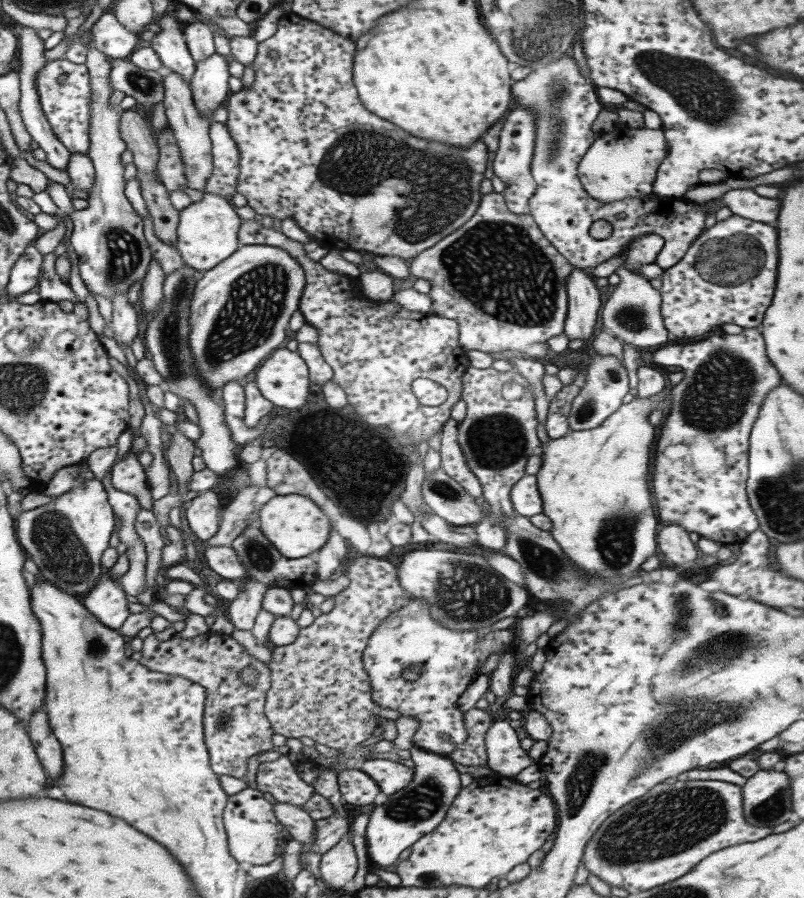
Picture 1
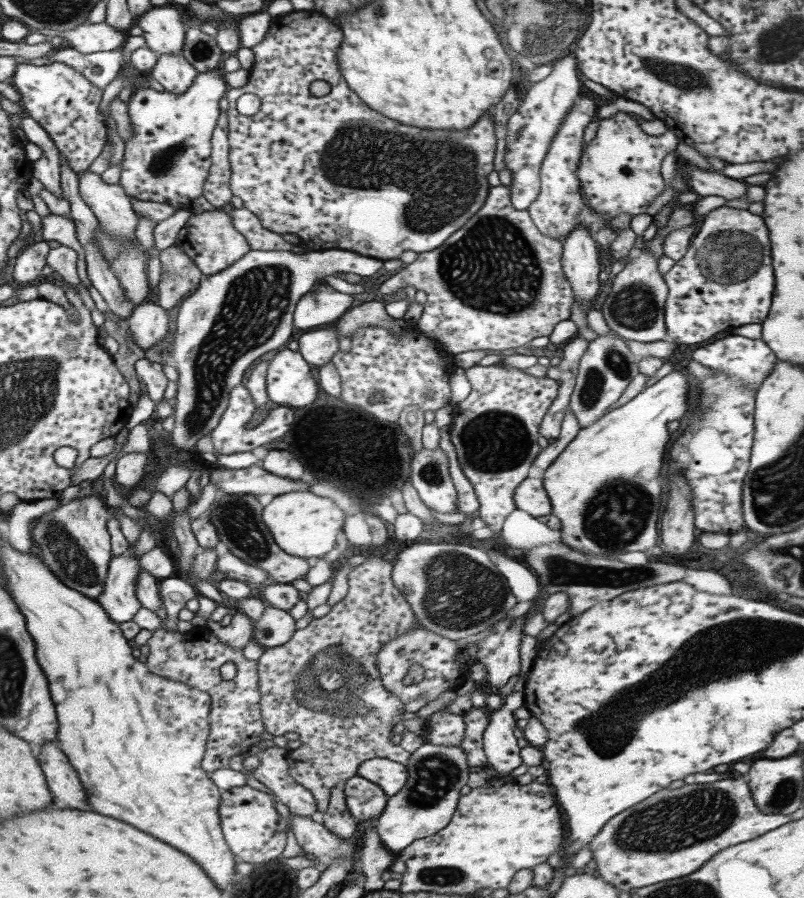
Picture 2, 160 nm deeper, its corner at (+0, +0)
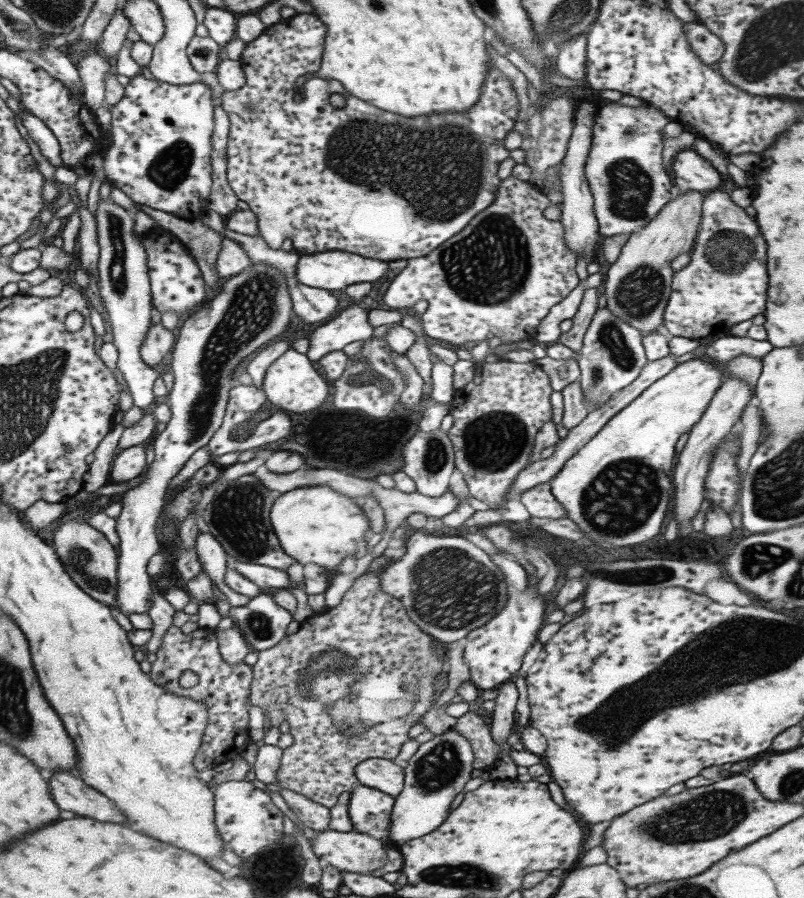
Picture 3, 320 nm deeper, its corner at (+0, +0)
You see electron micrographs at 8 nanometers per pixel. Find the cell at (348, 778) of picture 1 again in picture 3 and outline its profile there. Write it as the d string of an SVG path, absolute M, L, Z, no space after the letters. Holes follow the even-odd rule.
M355 783L348 800L348 816L352 830L359 833L369 830L388 830L389 816L394 797Z

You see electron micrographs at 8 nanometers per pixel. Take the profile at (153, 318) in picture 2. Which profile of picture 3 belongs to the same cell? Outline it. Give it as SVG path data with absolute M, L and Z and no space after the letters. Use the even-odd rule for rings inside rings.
M163 322L157 325L151 323L146 343L141 347L141 354L149 366L159 366L175 346L175 332L167 329Z

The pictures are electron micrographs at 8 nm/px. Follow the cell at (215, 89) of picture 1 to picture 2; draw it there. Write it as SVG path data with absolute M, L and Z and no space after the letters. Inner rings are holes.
M217 67L207 72L199 72L183 94L164 90L159 92L149 86L137 87L127 101L134 135L125 142L119 182L125 187L127 195L151 203L173 205L177 209L188 210L192 202L203 193L204 182L208 178L211 164L211 135L219 120L217 102L227 92L223 80L217 74Z

